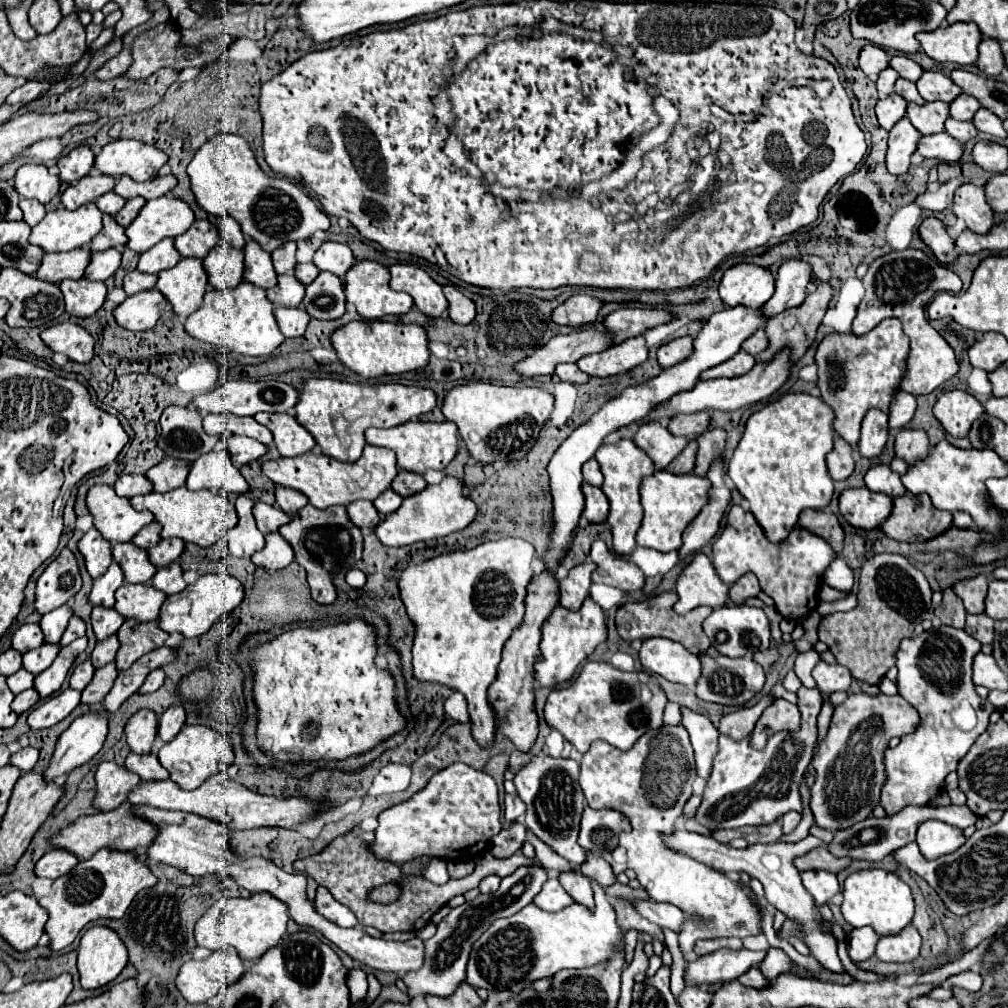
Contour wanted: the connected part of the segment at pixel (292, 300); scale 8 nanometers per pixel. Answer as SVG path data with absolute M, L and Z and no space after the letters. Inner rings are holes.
M291 273L279 275L277 285L267 291L267 299L273 305L281 305L281 307L299 307L303 295L305 295L305 285L297 281L297 277Z

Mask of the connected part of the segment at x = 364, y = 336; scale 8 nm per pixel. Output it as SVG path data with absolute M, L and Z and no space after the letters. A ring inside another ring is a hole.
M351 321L331 333L331 345L339 361L361 377L395 375L425 367L429 361L427 333L421 325L389 323L389 321Z

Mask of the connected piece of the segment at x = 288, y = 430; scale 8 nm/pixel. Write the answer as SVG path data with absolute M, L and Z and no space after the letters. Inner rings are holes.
M257 413L255 419L271 429L275 447L283 457L297 457L315 447L313 435L287 413Z

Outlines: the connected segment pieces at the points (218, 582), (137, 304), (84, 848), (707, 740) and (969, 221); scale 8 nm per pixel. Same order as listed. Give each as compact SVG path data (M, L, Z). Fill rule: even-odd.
M207 573L201 575L193 585L189 585L185 591L177 595L169 595L161 607L159 615L159 627L167 633L181 633L185 637L197 637L209 631L213 623L217 623L223 615L231 613L245 597L243 585L239 579L235 579L229 573Z
M149 289L133 297L127 297L115 309L115 321L129 331L147 331L155 327L165 305L167 305L165 295L161 295L161 291L157 289Z
M125 803L113 811L99 811L93 815L79 817L73 825L61 829L61 833L53 837L53 845L75 853L83 861L93 857L101 847L111 847L119 851L133 851L137 847L145 847L153 841L153 835L157 835L157 827L153 827L153 823L149 823L147 819L139 819L139 815L133 815L133 805Z
M681 707L681 725L687 729L691 737L691 745L695 749L695 763L697 763L697 775L707 779L711 773L711 761L713 755L717 753L717 739L719 731L717 727L709 721L707 715L691 711L687 707Z
M963 183L957 189L953 213L963 219L967 229L973 233L985 233L993 227L995 211L989 207L983 187L977 187L973 183Z

